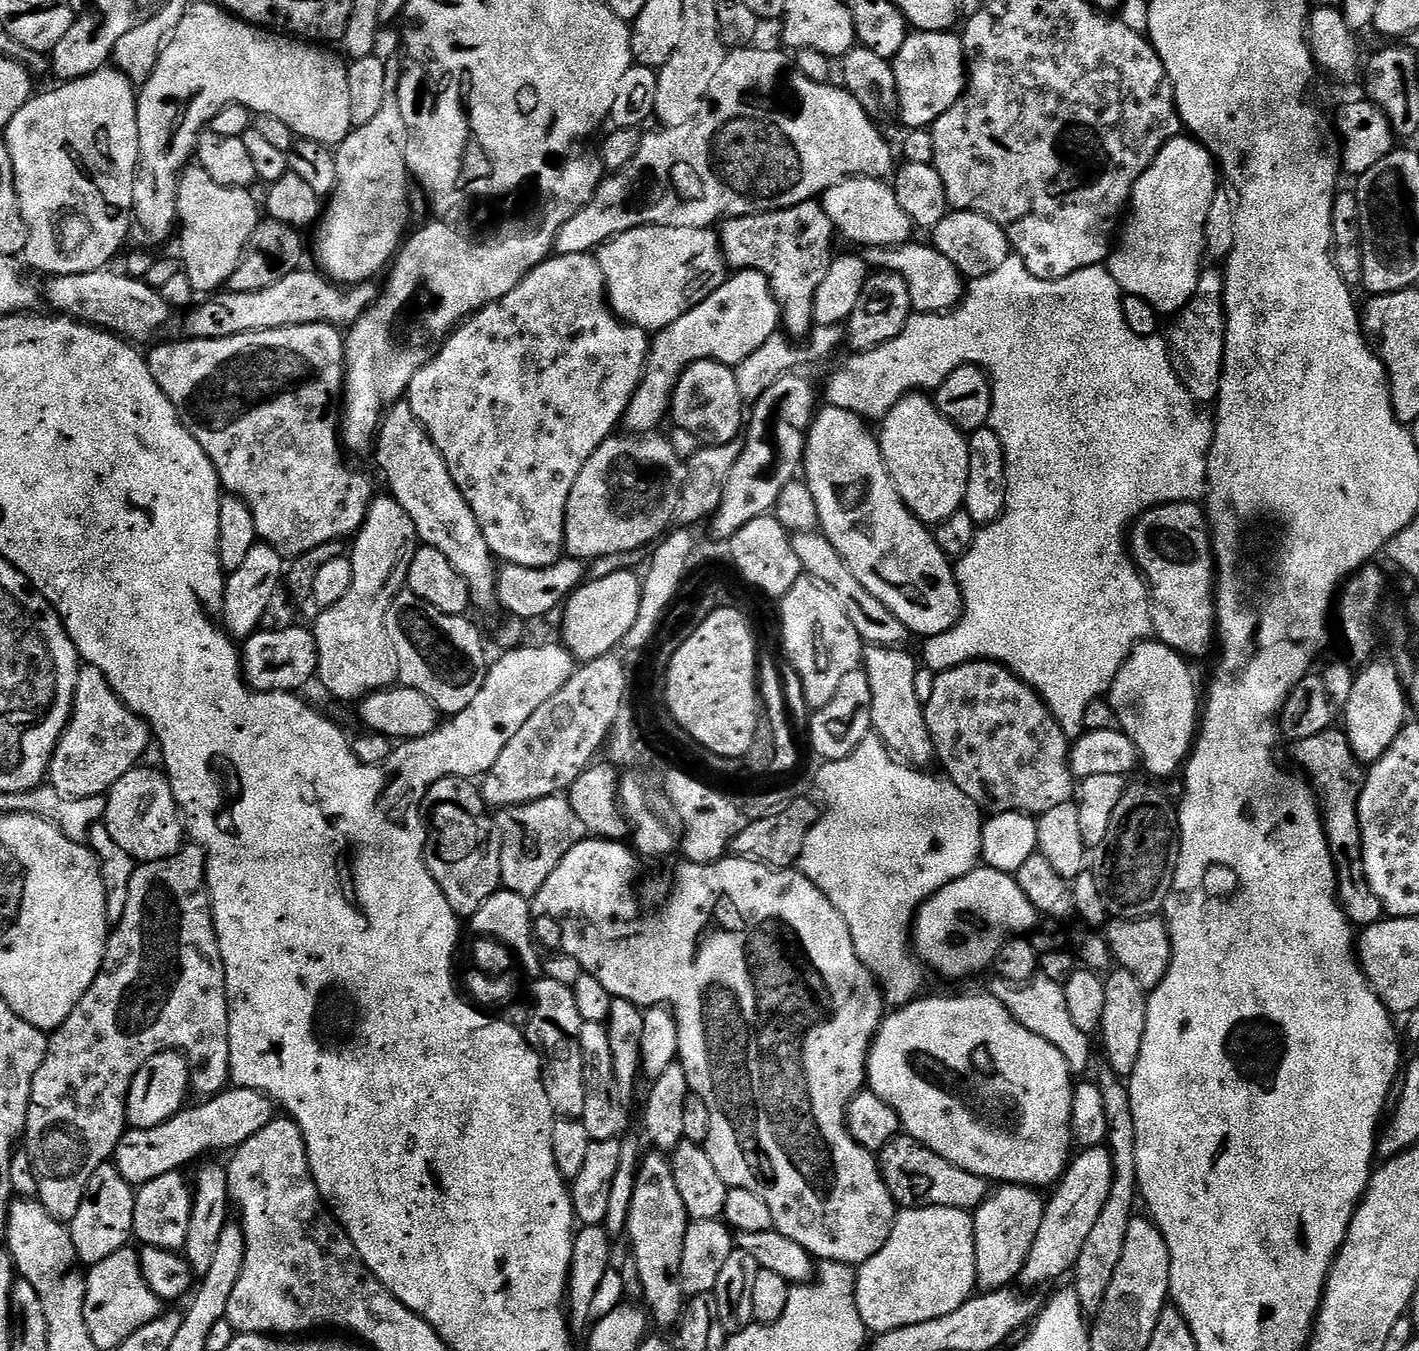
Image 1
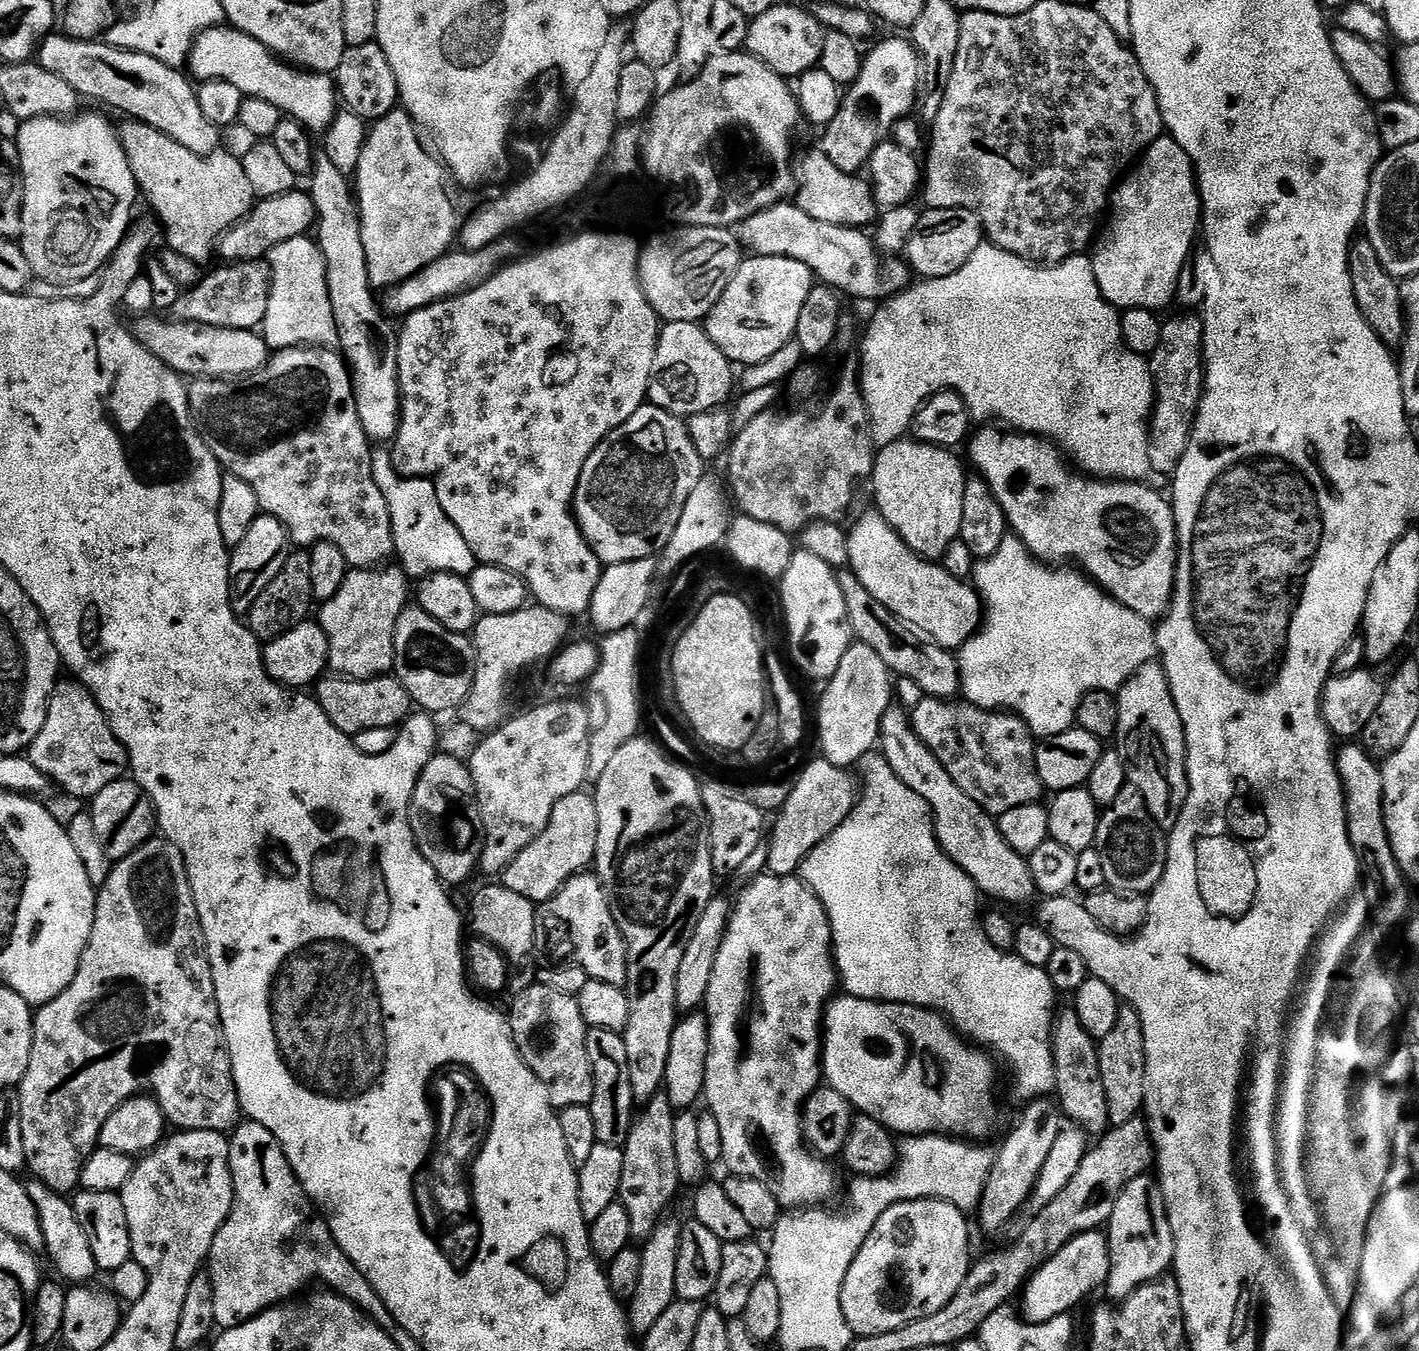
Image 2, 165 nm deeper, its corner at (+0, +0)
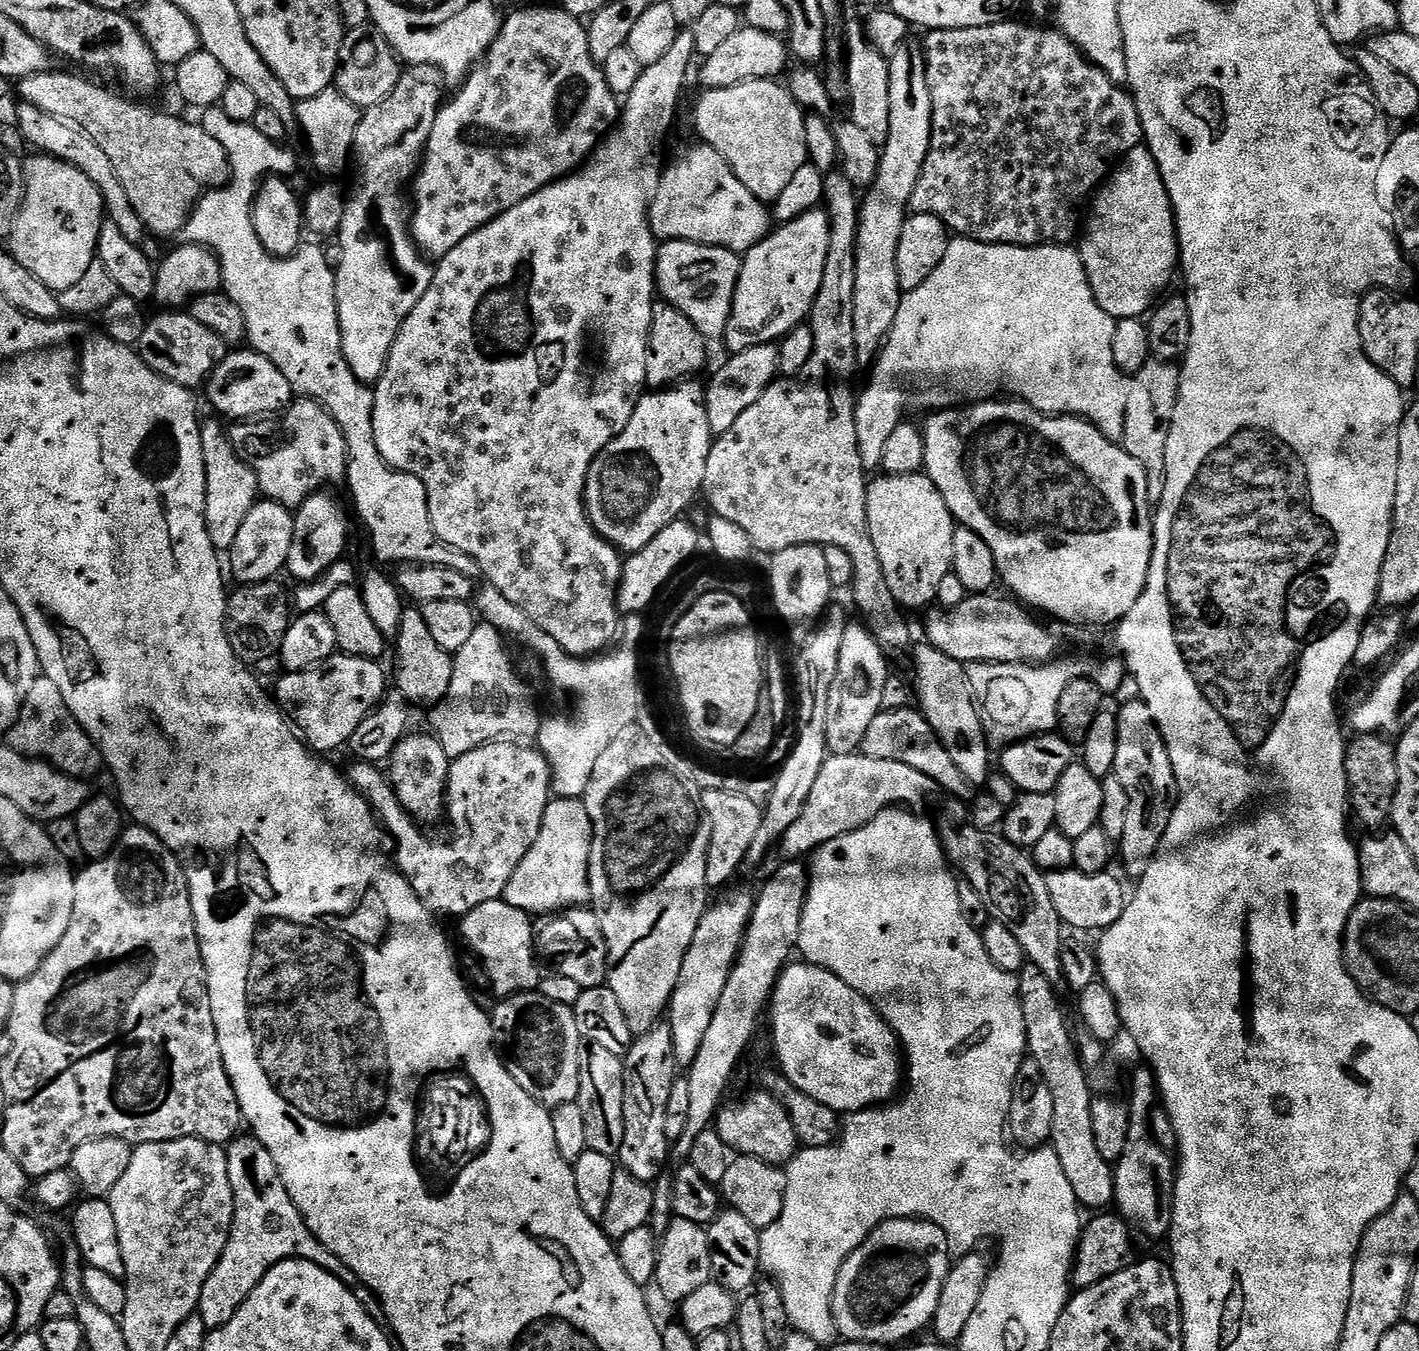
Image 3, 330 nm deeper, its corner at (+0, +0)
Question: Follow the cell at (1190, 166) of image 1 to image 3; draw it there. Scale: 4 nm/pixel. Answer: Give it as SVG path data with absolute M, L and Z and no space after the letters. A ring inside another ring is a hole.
M1149 148L1130 150L1100 185L1087 209L1078 251L1088 285L1106 314L1117 321L1151 313L1159 292L1171 282L1172 275L1177 275L1180 239L1176 237L1170 194Z

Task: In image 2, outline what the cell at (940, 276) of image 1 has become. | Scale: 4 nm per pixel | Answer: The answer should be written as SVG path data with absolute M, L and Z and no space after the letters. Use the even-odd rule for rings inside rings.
M785 202L762 210L746 218L738 226L738 239L749 253L758 256L794 258L812 271L821 285L837 293L857 296L860 300L883 302L889 296L909 287L910 269L903 259L888 258L883 264L882 253L873 237L858 228L845 228L843 224L818 222L800 208L799 203Z

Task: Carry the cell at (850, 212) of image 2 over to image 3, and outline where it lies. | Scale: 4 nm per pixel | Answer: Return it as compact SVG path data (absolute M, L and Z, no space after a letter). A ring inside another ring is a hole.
M775 79L747 80L734 86L725 88L710 88L703 94L704 97L696 104L696 132L703 143L708 144L734 170L738 182L754 194L754 198L765 202L775 202L782 192L786 190L794 174L803 164L809 163L806 150L806 130L804 129L805 109L797 104L792 93L783 83Z

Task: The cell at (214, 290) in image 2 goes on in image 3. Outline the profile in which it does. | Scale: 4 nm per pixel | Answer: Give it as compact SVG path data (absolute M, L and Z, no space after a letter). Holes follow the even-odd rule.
M164 310L145 323L142 338L134 346L142 362L162 378L189 390L203 385L208 375L228 357L230 348L222 337L202 326L184 310Z

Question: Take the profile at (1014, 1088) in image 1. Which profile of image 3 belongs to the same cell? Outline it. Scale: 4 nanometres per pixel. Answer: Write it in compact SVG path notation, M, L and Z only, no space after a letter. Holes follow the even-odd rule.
M792 962L785 967L776 979L776 987L772 990L772 999L770 1001L770 1016L772 1012L772 1044L776 1047L776 1060L779 1071L784 1073L790 1083L797 1088L802 1094L806 1094L810 1098L814 1098L818 1102L822 1102L822 1106L830 1106L835 1112L841 1114L851 1114L853 1112L861 1112L867 1108L875 1108L881 1104L889 1103L901 1091L902 1081L906 1076L906 1061L902 1055L900 1039L894 1034L894 1030L882 1018L882 1014L878 1014L878 1010L869 1000L862 994L858 994L858 990L854 990L850 986L846 986L846 982L842 982L842 978L838 978L834 973L826 971L807 962Z

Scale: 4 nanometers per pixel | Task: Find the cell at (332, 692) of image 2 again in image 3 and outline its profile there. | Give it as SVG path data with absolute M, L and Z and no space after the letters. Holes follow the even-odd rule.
M334 654L301 672L285 671L284 677L276 684L276 692L274 688L274 699L294 725L304 743L317 754L328 754L324 752L332 752L335 748L343 749L347 745L354 730L358 730L360 723L379 706L389 691L390 680L389 677L388 680L384 677L382 665L383 663L366 658Z

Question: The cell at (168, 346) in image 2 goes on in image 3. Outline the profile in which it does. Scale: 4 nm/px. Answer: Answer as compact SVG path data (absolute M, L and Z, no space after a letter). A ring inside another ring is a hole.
M240 350L229 351L228 357L208 375L206 389L208 388L209 402L221 412L221 417L229 416L229 421L232 422L283 413L294 399L290 382L286 382L286 374L282 374L282 370L278 370L278 366L274 366L274 362L270 362L270 358L260 352L236 351Z

